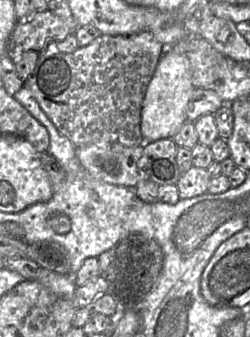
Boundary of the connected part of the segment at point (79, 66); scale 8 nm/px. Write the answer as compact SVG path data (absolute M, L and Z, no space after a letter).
M148 31L133 35L102 34L73 53L43 50L24 86L31 91L57 130L76 146L111 143L127 147L143 145L145 140L141 132L142 103L158 62L166 49L167 47Z

